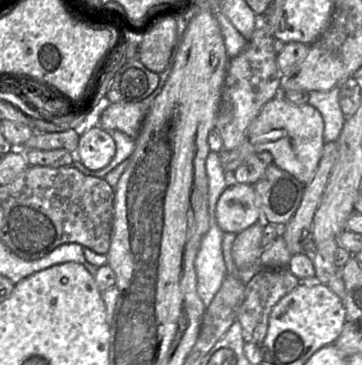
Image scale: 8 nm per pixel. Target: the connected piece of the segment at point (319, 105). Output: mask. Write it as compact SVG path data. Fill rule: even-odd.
M339 87L326 91L310 92L307 103L322 115L324 143L336 142L343 130L346 119L339 104Z

